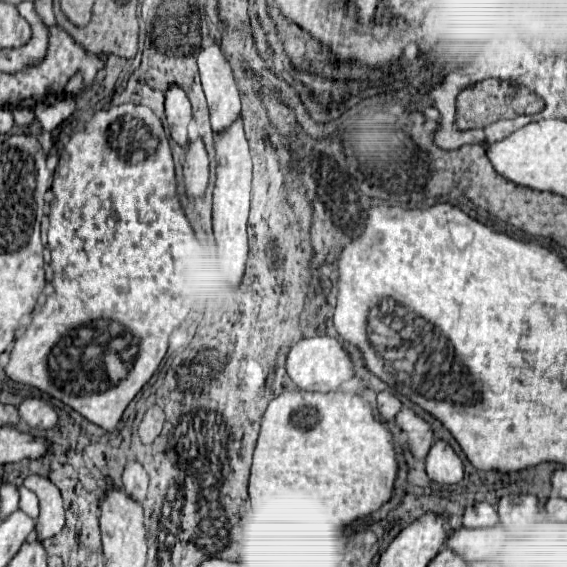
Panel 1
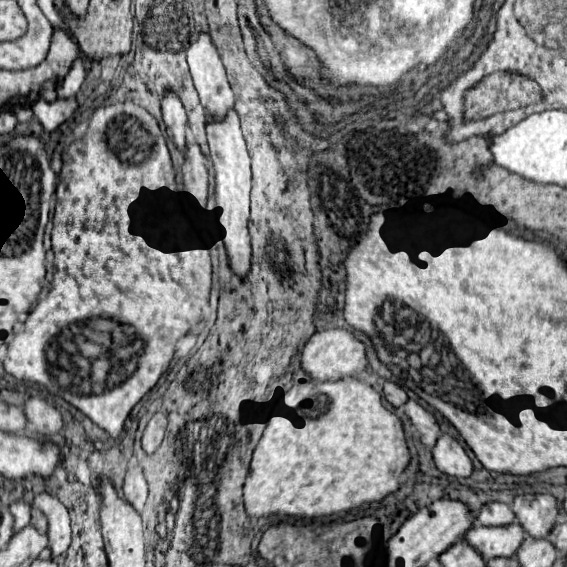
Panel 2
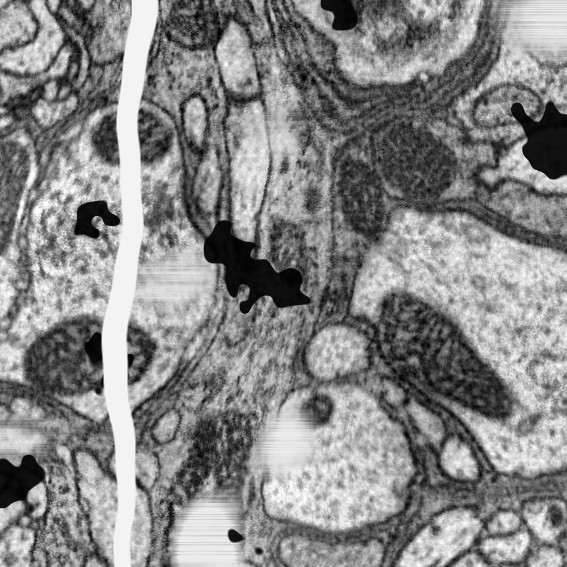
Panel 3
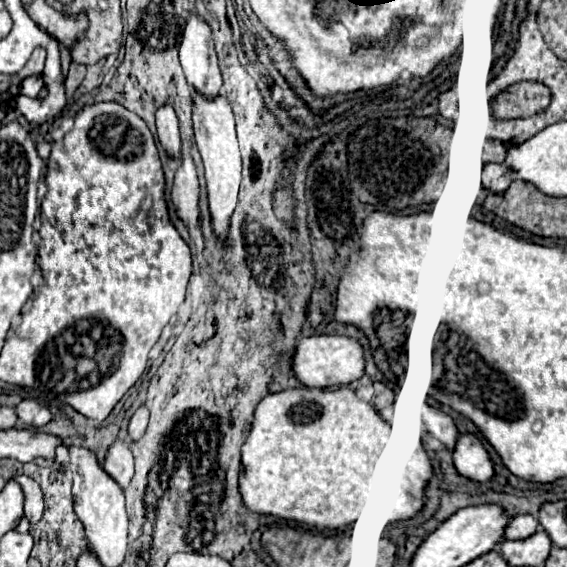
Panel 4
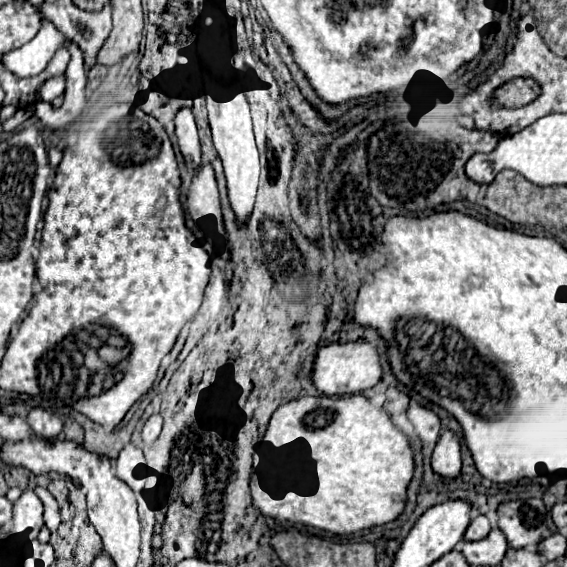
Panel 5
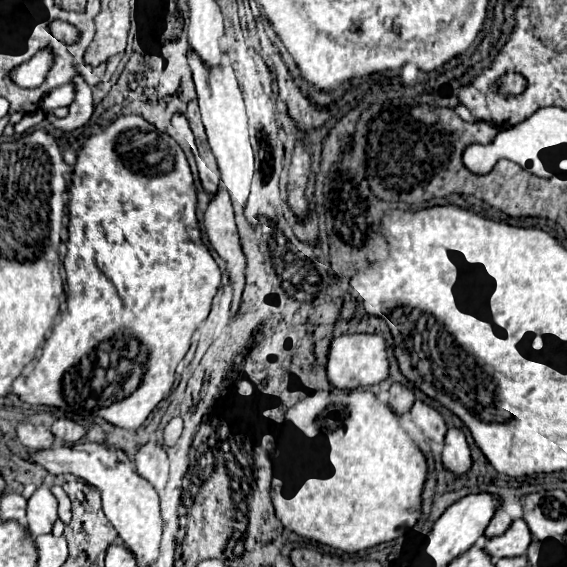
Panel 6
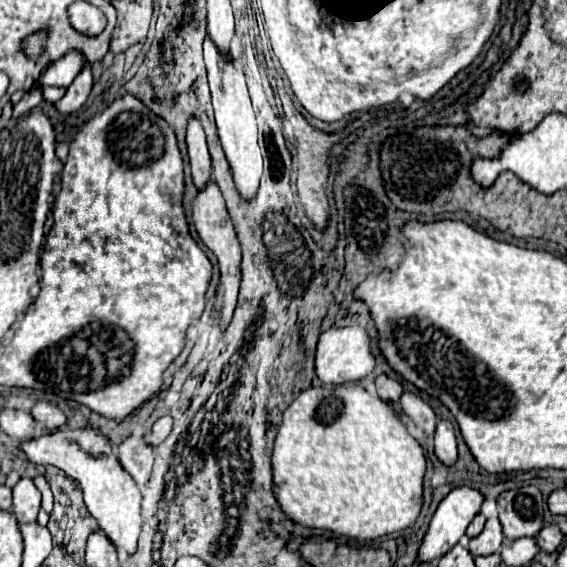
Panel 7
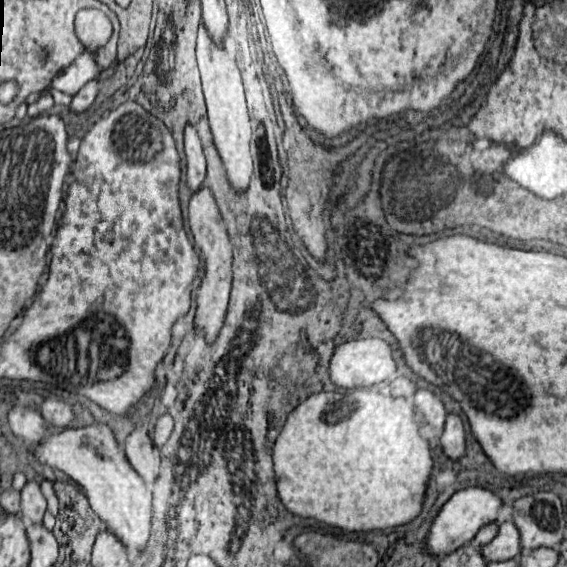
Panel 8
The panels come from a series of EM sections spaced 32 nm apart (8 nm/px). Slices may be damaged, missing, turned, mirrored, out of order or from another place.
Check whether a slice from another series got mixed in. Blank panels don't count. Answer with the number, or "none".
none

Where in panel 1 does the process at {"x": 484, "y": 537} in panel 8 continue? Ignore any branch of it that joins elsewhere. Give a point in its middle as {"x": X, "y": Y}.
{"x": 480, "y": 516}

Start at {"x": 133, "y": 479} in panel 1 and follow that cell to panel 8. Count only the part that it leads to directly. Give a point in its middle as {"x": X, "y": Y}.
{"x": 143, "y": 455}

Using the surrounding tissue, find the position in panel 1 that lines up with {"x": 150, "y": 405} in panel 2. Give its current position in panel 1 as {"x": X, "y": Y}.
{"x": 147, "y": 400}

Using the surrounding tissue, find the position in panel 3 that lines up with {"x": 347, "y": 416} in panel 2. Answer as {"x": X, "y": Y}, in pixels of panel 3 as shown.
{"x": 343, "y": 424}

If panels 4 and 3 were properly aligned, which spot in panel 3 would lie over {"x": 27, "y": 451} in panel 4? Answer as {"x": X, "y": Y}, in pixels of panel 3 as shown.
{"x": 27, "y": 446}

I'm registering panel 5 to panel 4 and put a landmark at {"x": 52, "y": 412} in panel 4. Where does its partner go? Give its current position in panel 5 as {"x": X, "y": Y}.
{"x": 60, "y": 421}

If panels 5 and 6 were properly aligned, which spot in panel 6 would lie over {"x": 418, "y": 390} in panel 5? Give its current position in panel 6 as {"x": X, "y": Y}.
{"x": 419, "y": 389}

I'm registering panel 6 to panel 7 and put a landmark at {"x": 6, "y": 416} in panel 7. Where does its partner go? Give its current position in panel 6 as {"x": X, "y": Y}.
{"x": 28, "y": 431}

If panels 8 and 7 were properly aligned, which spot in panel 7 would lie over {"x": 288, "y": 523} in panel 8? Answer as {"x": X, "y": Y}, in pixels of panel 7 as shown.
{"x": 296, "y": 531}

